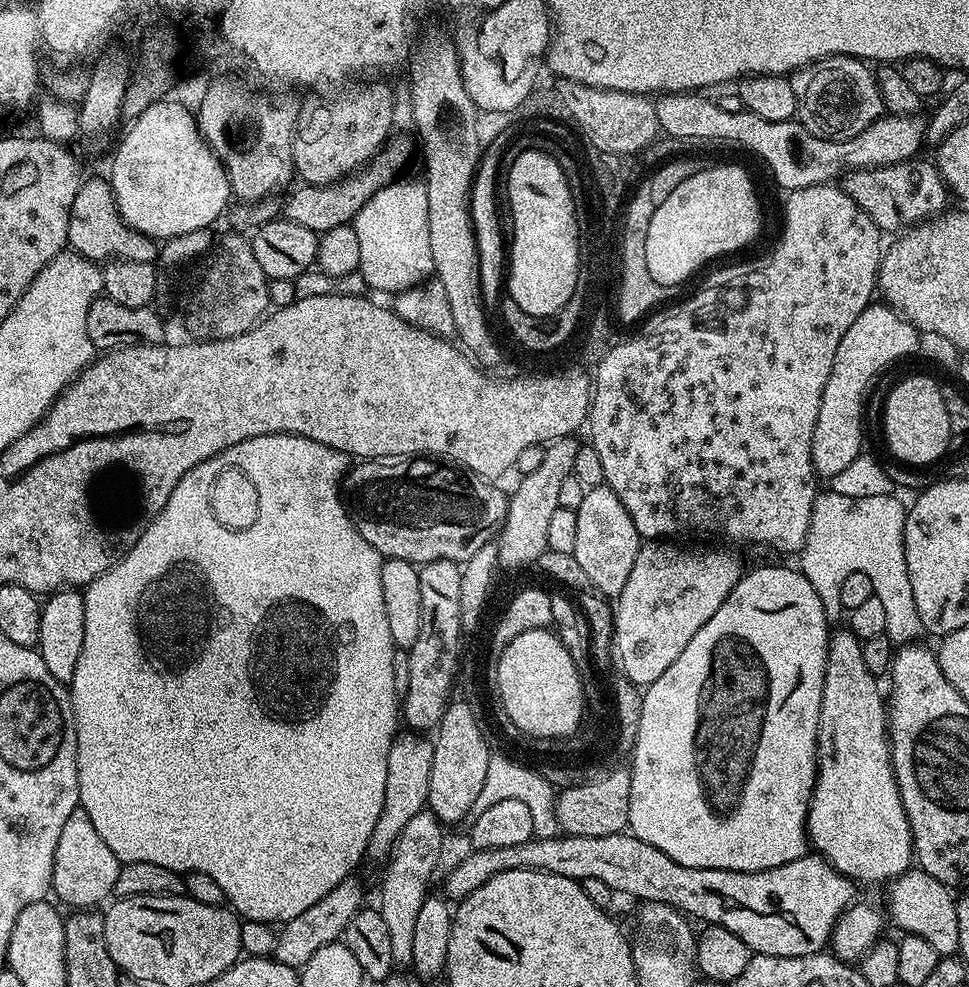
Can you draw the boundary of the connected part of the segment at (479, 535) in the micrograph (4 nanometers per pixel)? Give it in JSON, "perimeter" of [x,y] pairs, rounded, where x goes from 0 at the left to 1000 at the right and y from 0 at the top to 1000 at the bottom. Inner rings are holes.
{"perimeter":[[[380,464],[375,468],[367,468],[360,473],[353,487],[353,506],[355,514],[359,517],[359,524],[365,529],[365,533],[369,537],[369,541],[374,541],[374,545],[378,545],[378,549],[382,549],[382,553],[386,553],[386,557],[392,559],[393,564],[406,567],[407,565],[415,565],[419,569],[427,572],[443,571],[444,569],[452,569],[453,567],[469,567],[478,569],[488,564],[497,553],[502,553],[513,542],[514,536],[519,532],[522,521],[524,520],[524,504],[523,497],[519,498],[515,494],[515,489],[509,488],[507,485],[493,481],[491,478],[484,478],[474,472],[467,472],[462,468],[451,468],[446,464],[425,464],[412,474],[412,469],[396,468],[391,465]]]}

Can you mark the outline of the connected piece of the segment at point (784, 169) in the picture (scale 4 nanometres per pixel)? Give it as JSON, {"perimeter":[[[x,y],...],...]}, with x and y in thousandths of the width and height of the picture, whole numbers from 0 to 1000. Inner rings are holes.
{"perimeter":[[[691,93],[682,96],[680,100],[676,102],[677,119],[679,120],[679,124],[681,125],[681,134],[684,135],[685,138],[695,138],[696,140],[702,141],[714,141],[717,143],[720,140],[727,140],[733,142],[734,144],[740,144],[740,142],[752,142],[752,144],[755,146],[765,146],[766,149],[773,150],[773,152],[776,153],[782,161],[788,162],[789,168],[793,169],[795,173],[797,173],[798,180],[801,181],[807,189],[809,189],[809,193],[831,190],[832,188],[844,188],[845,186],[858,186],[860,184],[866,183],[872,176],[883,174],[888,170],[909,170],[910,168],[918,168],[920,166],[930,166],[931,164],[942,161],[942,159],[944,159],[946,155],[948,155],[945,153],[947,153],[949,149],[954,150],[956,146],[956,126],[948,117],[922,118],[920,116],[913,116],[909,118],[907,122],[902,123],[898,128],[896,128],[894,132],[890,132],[890,136],[881,136],[881,140],[877,140],[876,142],[849,142],[848,140],[844,140],[840,136],[836,136],[836,132],[832,132],[830,130],[830,127],[826,125],[825,121],[818,120],[812,122],[811,124],[791,124],[791,120],[782,120],[782,116],[778,116],[777,113],[766,112],[764,114],[753,116],[752,112],[743,111],[739,106],[738,100],[732,99],[732,101],[730,101],[730,99],[727,97],[730,96],[711,95],[708,93]]]}

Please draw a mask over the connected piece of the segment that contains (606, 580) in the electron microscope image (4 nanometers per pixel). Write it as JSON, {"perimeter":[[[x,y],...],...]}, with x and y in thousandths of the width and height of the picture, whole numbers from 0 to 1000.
{"perimeter":[[[626,492],[609,494],[604,497],[601,513],[594,518],[596,525],[596,546],[592,549],[590,564],[601,573],[608,593],[624,606],[639,604],[642,594],[646,594],[646,586],[650,586],[650,578],[654,573],[654,565],[658,565],[658,557],[663,544],[650,529],[650,521],[646,521],[646,513]]]}

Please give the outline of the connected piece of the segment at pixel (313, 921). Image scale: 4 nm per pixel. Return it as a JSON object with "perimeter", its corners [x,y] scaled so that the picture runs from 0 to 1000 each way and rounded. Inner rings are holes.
{"perimeter":[[[367,890],[354,892],[349,899],[341,902],[341,906],[336,906],[336,910],[328,910],[320,922],[312,922],[308,930],[299,930],[292,936],[285,946],[283,972],[307,983],[314,981],[316,975],[332,963],[332,958],[346,956],[354,949],[361,930],[365,930],[365,926],[369,926],[377,916],[376,900]]]}

